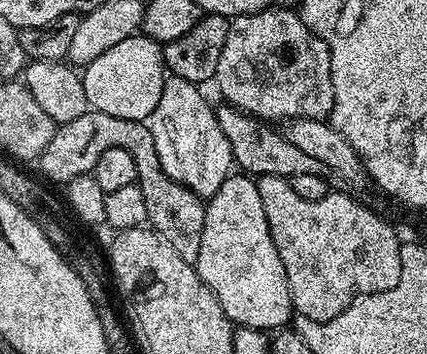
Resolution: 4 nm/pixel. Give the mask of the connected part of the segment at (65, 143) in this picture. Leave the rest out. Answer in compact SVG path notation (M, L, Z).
M89 109L86 114L77 117L71 123L64 123L55 129L52 140L48 144L48 148L44 148L40 159L42 174L54 182L59 182L59 184L71 182L76 176L91 173L98 157L102 153L108 152L108 148L124 148L124 152L128 152L132 156L132 160L136 160L137 184L144 192L146 222L157 234L166 238L168 244L172 244L172 248L176 248L176 253L185 262L197 263L200 256L200 232L204 232L206 202L199 198L196 192L192 192L184 184L172 180L168 176L168 172L164 172L164 168L160 164L160 156L156 156L156 140L152 140L152 132L145 121L124 120L120 116L108 116L108 112Z

